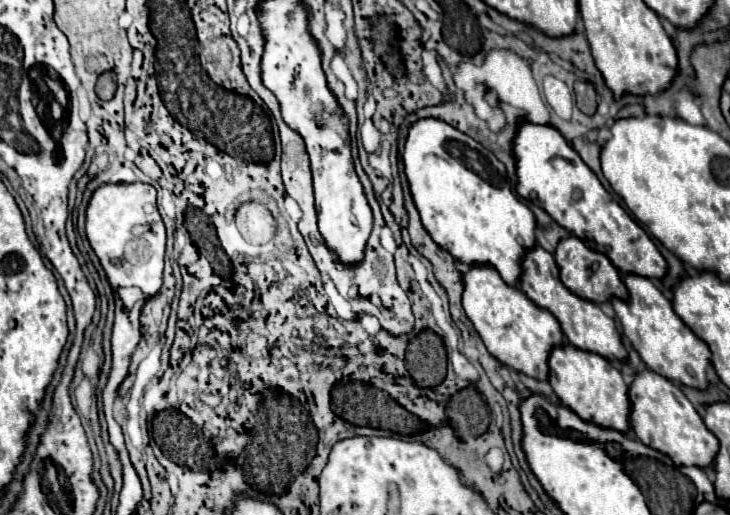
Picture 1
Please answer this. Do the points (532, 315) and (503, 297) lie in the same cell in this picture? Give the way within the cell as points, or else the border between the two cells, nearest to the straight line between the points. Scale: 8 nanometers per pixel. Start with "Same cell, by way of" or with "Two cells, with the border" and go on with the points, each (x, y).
Same cell, by way of (518, 302)

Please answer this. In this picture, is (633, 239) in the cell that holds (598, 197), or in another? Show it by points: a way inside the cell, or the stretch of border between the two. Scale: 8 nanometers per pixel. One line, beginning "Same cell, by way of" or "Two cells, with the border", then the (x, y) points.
Same cell, by way of (611, 227), (626, 236)

